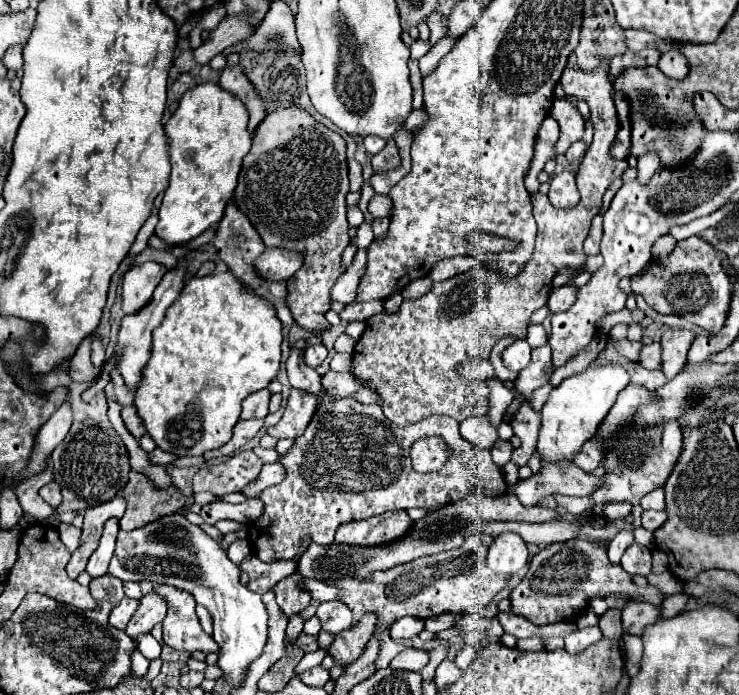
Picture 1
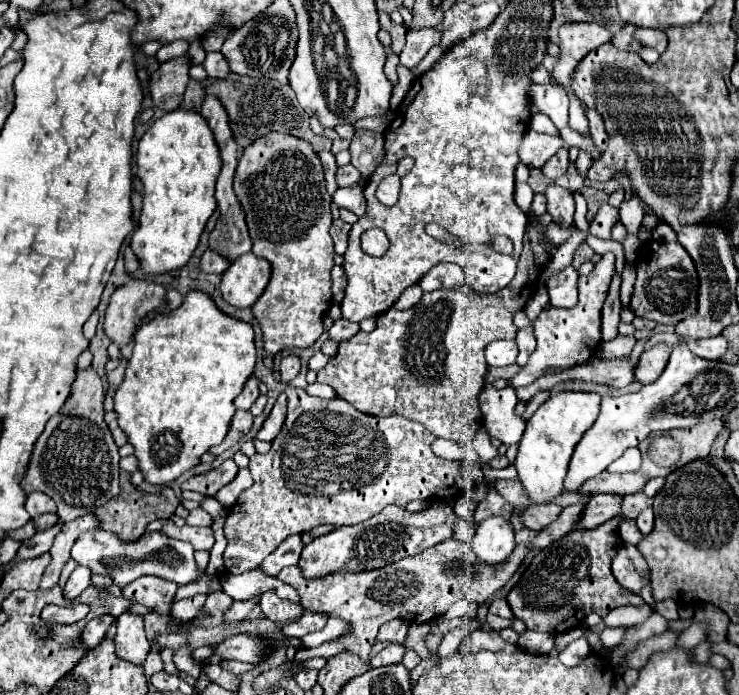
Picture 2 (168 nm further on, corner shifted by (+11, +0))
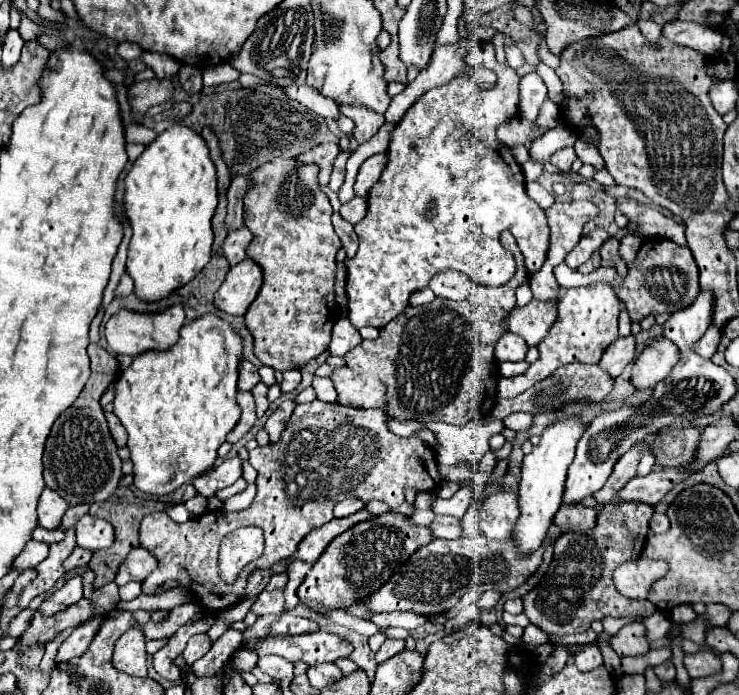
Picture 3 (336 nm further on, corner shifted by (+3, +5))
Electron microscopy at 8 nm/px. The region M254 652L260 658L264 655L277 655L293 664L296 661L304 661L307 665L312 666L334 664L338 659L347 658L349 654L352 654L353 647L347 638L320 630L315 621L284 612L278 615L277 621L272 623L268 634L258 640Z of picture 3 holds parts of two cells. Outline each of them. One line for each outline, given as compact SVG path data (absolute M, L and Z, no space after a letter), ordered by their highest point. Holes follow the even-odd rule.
M284 612L278 615L277 621L272 623L267 635L297 636L297 634L314 633L319 630L319 625L315 621Z
M316 631L297 634L297 636L264 636L259 639L254 652L258 657L277 655L290 663L304 661L309 666L315 664L334 664L338 659L352 654L353 647L347 638Z

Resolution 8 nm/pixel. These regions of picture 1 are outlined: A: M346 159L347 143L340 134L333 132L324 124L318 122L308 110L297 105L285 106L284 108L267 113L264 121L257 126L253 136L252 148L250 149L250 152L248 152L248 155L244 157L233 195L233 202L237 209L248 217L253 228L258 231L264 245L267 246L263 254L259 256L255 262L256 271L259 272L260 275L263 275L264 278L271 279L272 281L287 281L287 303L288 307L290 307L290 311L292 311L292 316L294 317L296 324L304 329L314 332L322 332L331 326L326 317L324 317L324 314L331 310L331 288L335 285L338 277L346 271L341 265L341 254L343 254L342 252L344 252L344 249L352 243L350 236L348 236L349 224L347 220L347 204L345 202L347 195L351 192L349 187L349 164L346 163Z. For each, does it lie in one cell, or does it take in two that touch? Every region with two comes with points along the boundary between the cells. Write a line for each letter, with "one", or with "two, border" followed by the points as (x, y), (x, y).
A: two, border (267, 247), (279, 246), (295, 249), (303, 256), (302, 265), (286, 280)

